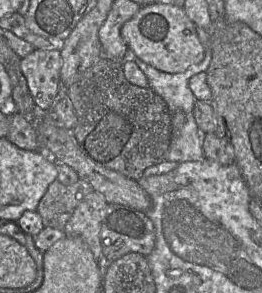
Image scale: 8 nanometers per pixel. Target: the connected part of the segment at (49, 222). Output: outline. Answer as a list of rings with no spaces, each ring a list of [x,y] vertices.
[[[57,179],[53,181],[37,208],[44,227],[64,231],[77,206],[93,191],[92,186],[81,179],[72,185],[64,185]]]

